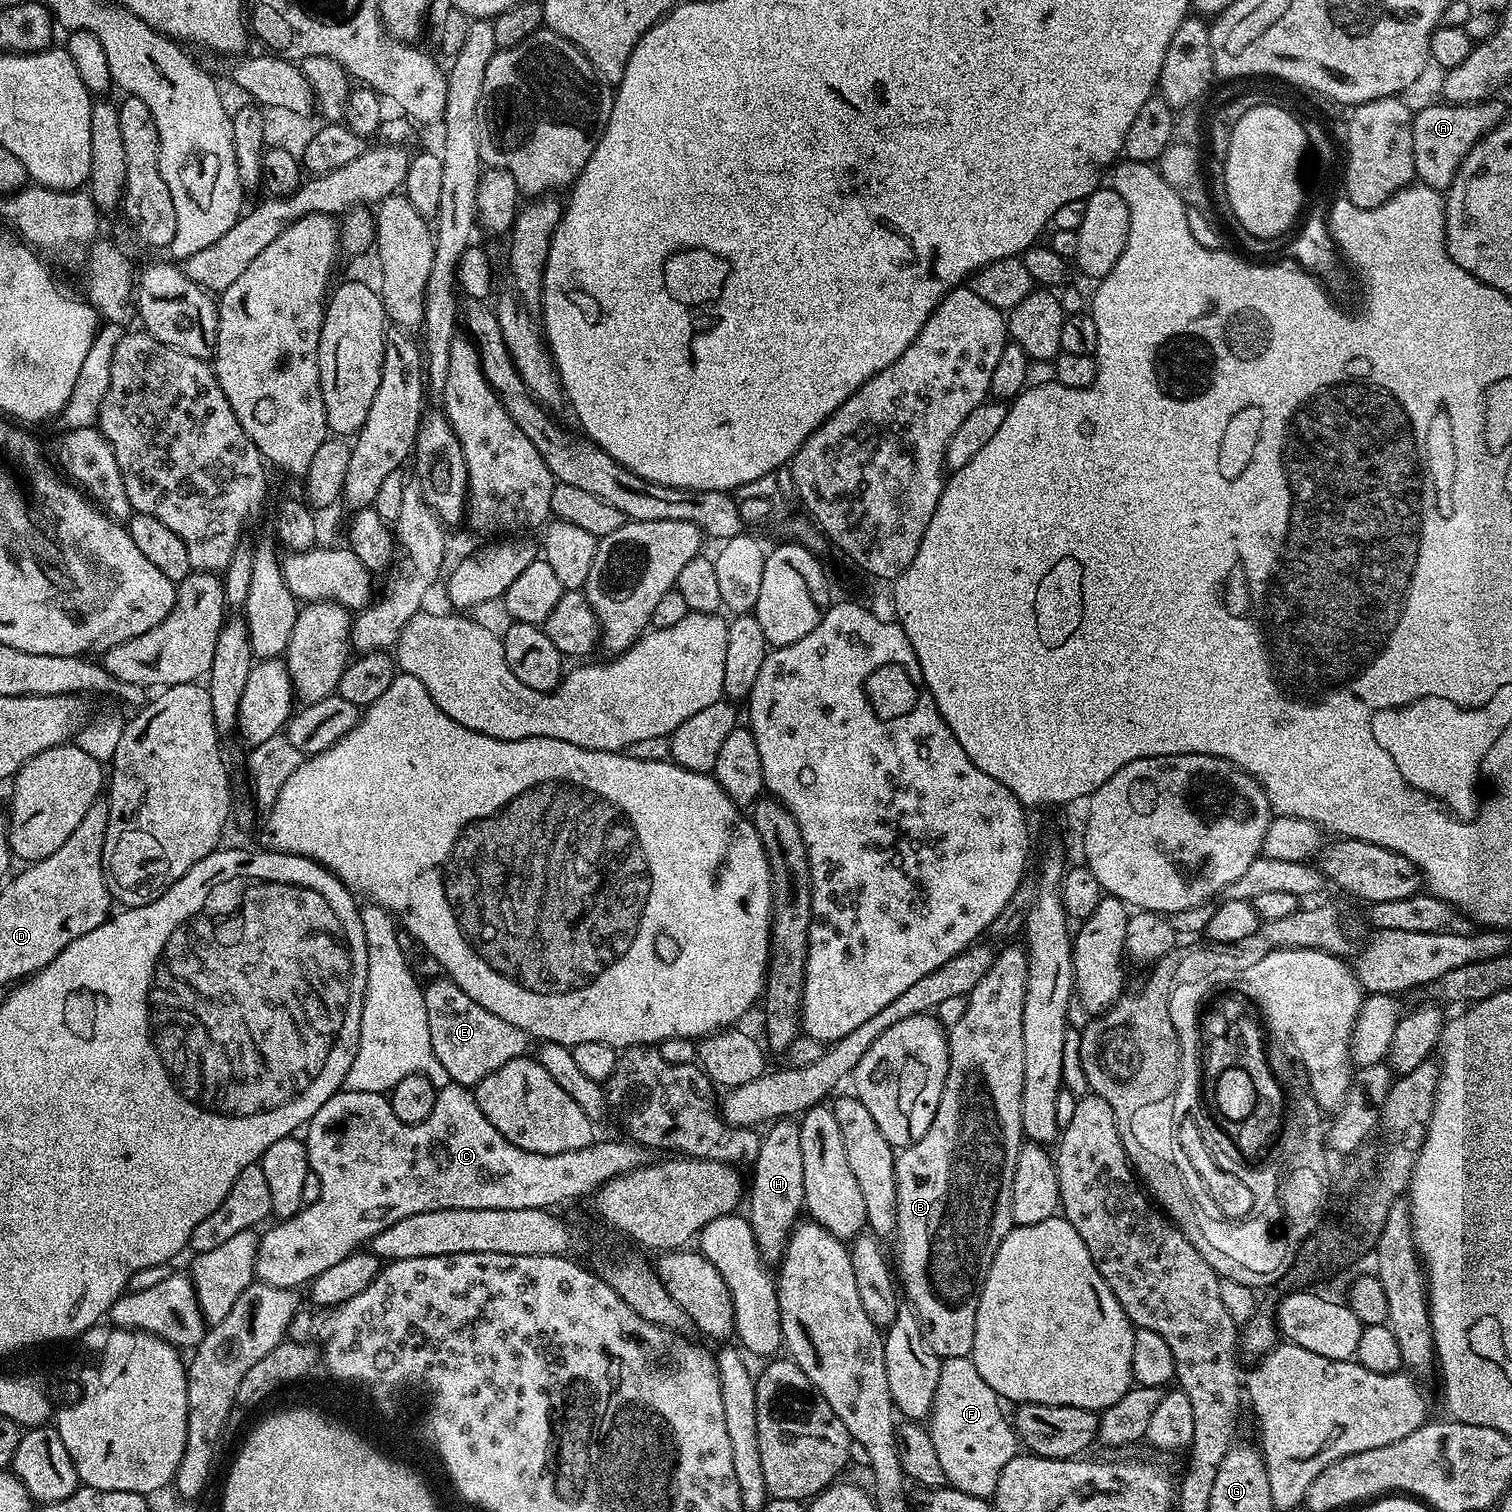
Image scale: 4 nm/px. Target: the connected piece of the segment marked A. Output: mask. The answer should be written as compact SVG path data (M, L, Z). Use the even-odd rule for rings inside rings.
M1500 98L1481 100L1478 104L1428 104L1421 112L1417 111L1412 118L1412 153L1414 154L1414 170L1416 180L1430 186L1435 192L1447 193L1448 187L1454 182L1466 154L1475 144L1504 121L1506 109Z

